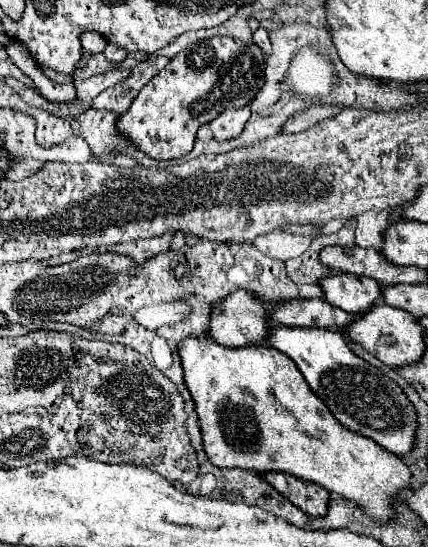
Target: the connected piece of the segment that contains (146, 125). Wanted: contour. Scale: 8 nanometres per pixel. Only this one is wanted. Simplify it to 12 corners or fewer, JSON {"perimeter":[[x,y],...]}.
{"perimeter":[[212,37],[174,55],[118,119],[156,161],[262,89],[264,53]]}

